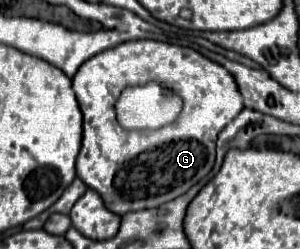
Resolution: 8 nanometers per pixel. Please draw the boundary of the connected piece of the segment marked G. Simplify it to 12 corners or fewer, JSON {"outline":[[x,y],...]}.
{"outline":[[131,40],[81,64],[77,178],[185,194],[243,110],[223,66]]}

